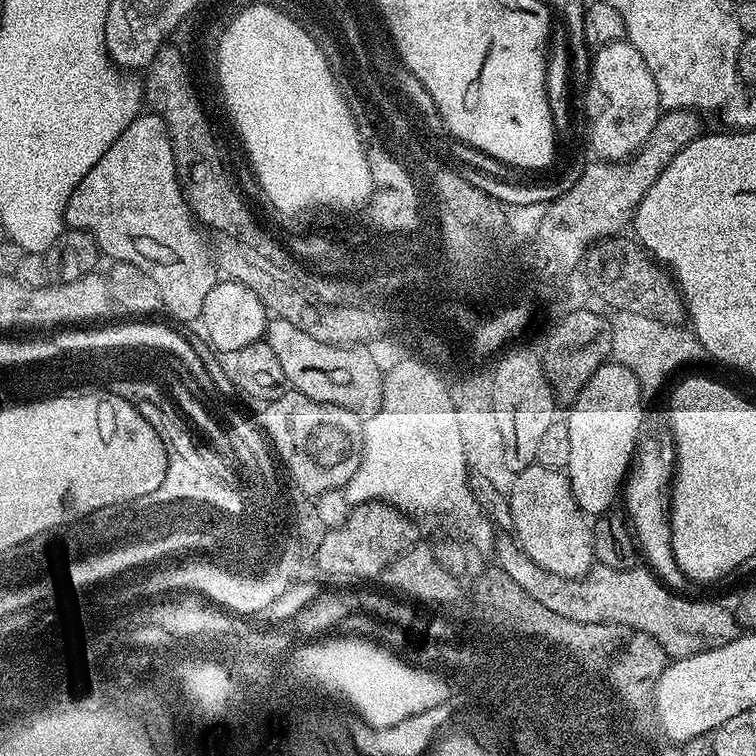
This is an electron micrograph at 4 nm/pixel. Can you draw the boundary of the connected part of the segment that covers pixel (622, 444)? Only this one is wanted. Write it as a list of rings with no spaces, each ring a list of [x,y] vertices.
[[[605,362],[594,370],[579,396],[572,413],[566,416],[570,430],[570,462],[566,475],[580,509],[595,518],[609,511],[621,495],[629,465],[595,464],[595,460],[633,459],[641,439],[640,423],[644,420],[644,404],[640,379],[624,364]]]

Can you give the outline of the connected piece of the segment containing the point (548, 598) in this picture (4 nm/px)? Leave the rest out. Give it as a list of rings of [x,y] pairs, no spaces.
[[[504,538],[501,551],[505,553],[499,561],[507,562],[511,571],[520,574],[520,584],[524,584],[524,588],[535,596],[535,601],[546,606],[552,615],[562,614],[562,618],[570,618],[570,622],[617,624],[634,632],[645,632],[660,644],[668,658],[709,652],[718,646],[726,646],[726,642],[734,642],[742,635],[742,625],[737,622],[731,607],[723,608],[712,600],[687,600],[682,596],[684,594],[669,588],[647,567],[614,570],[597,563],[580,579],[571,580],[550,574],[550,570],[542,570],[542,566],[530,558],[524,560],[524,551],[515,539]]]

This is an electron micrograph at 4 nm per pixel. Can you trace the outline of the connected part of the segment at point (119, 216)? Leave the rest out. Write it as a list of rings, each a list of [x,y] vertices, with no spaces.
[[[141,114],[118,134],[118,138],[94,162],[94,166],[78,182],[74,194],[66,202],[64,222],[69,229],[89,232],[105,257],[116,262],[132,264],[147,275],[156,286],[159,303],[176,320],[199,321],[202,302],[206,294],[218,283],[218,269],[214,263],[213,249],[204,241],[198,221],[184,196],[176,162],[170,162],[171,138],[168,137],[164,119],[157,114]]]

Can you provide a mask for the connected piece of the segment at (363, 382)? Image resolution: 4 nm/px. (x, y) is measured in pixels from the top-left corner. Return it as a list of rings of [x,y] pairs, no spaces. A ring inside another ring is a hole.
[[[266,338],[270,350],[278,358],[282,365],[282,371],[286,373],[289,385],[295,391],[301,392],[306,398],[314,398],[314,402],[326,402],[334,408],[345,408],[356,413],[361,418],[371,418],[383,406],[383,373],[382,368],[368,361],[368,356],[356,356],[353,352],[346,354],[332,354],[330,366],[320,370],[308,370],[312,366],[306,366],[308,346],[310,342],[304,338]],[[344,374],[348,374],[348,380],[344,382]]]

